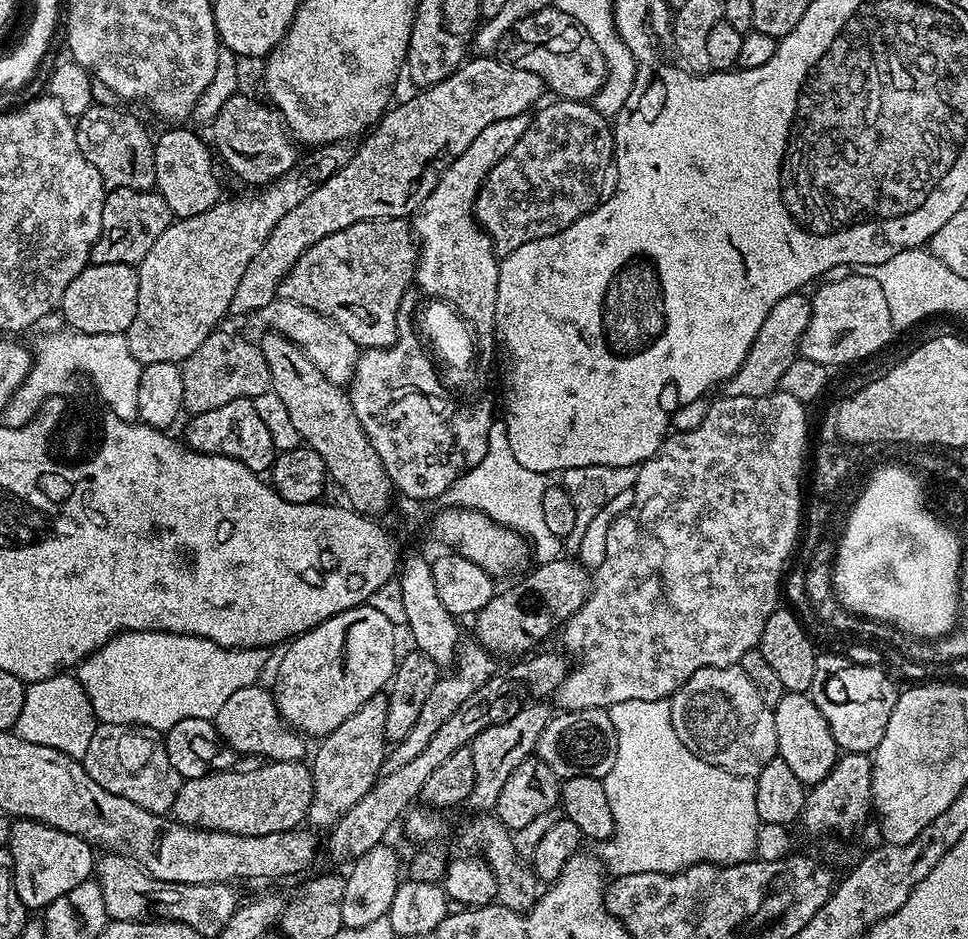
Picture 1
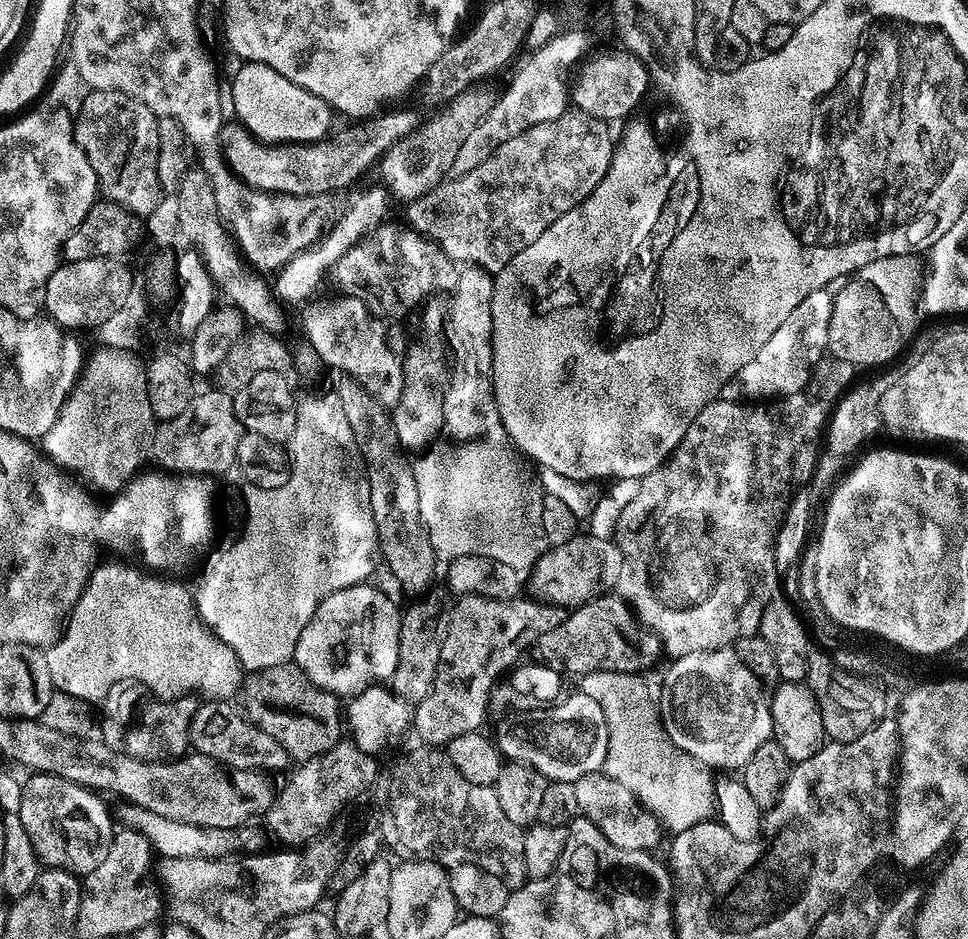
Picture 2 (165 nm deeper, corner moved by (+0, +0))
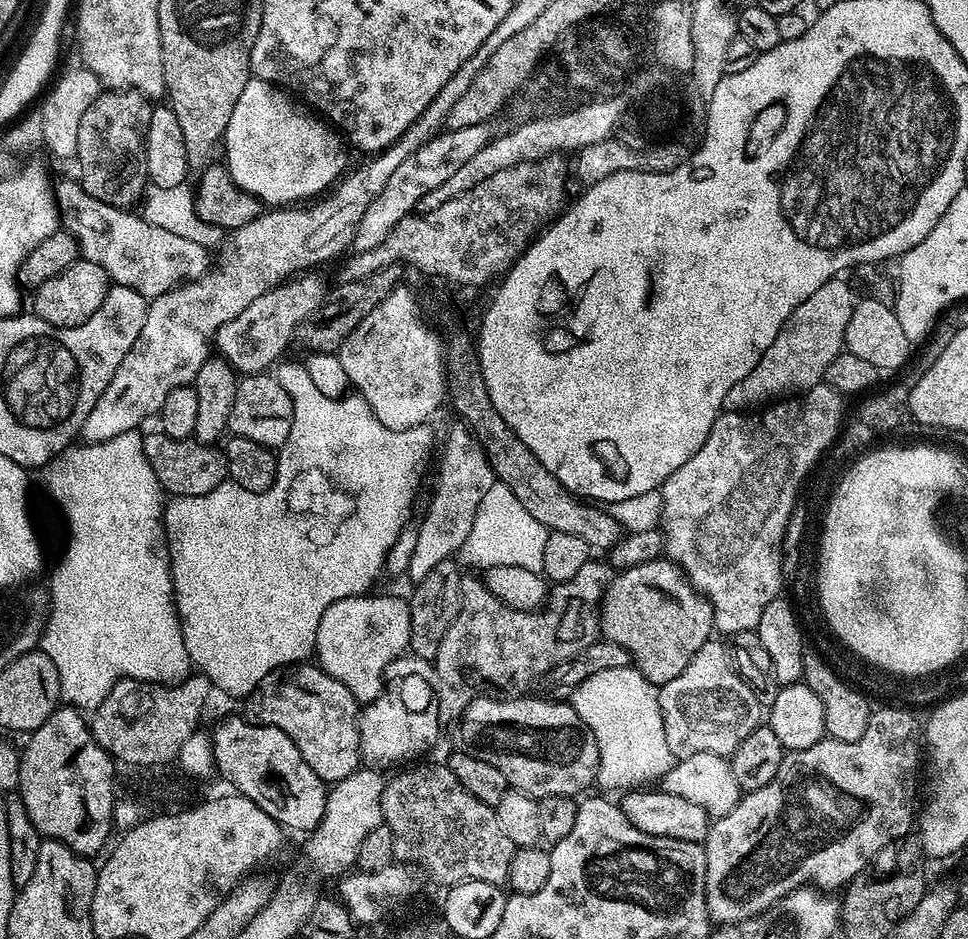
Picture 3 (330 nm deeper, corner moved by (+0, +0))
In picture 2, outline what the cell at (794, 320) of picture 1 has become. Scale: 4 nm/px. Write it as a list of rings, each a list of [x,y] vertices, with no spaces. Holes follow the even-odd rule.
[[[819,288],[814,290],[814,294],[806,294],[806,298],[802,298],[802,302],[798,302],[798,306],[794,306],[794,310],[790,310],[790,315],[783,320],[782,326],[778,326],[778,330],[774,330],[774,334],[770,334],[766,346],[762,346],[762,350],[758,350],[758,354],[754,354],[754,358],[750,358],[750,362],[746,362],[746,366],[742,366],[742,370],[738,370],[736,376],[729,378],[726,386],[720,391],[719,399],[737,402],[743,400],[768,402],[773,398],[803,393],[810,382],[810,374],[814,370],[814,366],[818,366],[818,362],[828,352],[830,314],[834,314],[834,295],[828,288]]]

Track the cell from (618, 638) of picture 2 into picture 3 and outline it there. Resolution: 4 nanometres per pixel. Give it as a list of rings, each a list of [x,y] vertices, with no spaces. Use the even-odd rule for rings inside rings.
[[[667,558],[617,571],[602,608],[603,639],[622,646],[622,650],[631,656],[636,671],[657,686],[670,682],[670,678],[678,678],[678,674],[686,670],[686,662],[690,662],[690,658],[694,658],[694,654],[698,654],[698,650],[714,636],[712,604],[691,584],[683,570]]]

